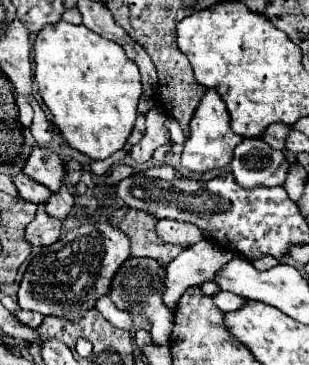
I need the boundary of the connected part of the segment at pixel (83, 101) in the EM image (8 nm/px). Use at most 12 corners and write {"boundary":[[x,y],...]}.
{"boundary":[[59,22],[35,80],[71,148],[127,144],[139,70],[111,40]]}

